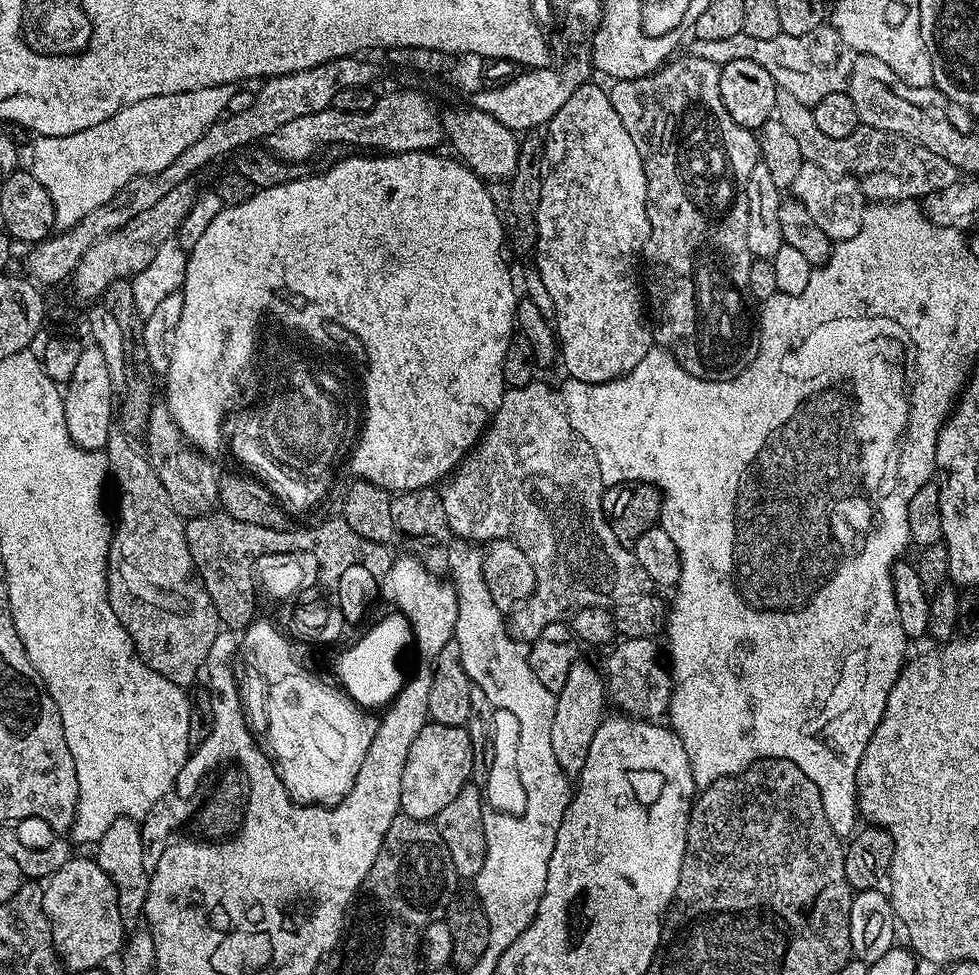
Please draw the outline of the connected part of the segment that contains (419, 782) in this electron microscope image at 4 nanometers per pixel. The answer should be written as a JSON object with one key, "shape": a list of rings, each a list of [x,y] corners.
{"shape":[[[424,724],[410,746],[410,754],[406,754],[400,787],[400,812],[410,818],[435,821],[438,813],[458,794],[458,790],[462,790],[462,786],[470,783],[471,778],[472,747],[467,727]]]}

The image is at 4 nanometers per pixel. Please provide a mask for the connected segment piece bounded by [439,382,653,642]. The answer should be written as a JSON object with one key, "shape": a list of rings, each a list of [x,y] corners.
{"shape":[[[533,382],[526,386],[508,388],[505,391],[498,410],[492,413],[490,423],[485,428],[484,435],[480,437],[476,447],[456,465],[454,471],[443,481],[442,487],[439,489],[442,507],[446,510],[446,522],[450,526],[453,537],[473,542],[512,540],[522,550],[522,554],[526,554],[526,558],[530,558],[530,566],[534,566],[536,590],[532,594],[532,599],[527,601],[526,606],[515,609],[507,621],[508,630],[512,633],[512,637],[521,642],[530,642],[534,638],[538,638],[538,634],[542,634],[545,626],[557,623],[563,617],[560,616],[563,612],[568,614],[577,608],[606,608],[611,610],[623,600],[628,600],[632,596],[640,596],[653,587],[650,574],[646,574],[646,570],[642,570],[635,551],[629,545],[618,542],[618,538],[614,538],[614,530],[610,530],[608,519],[604,517],[603,503],[606,486],[600,477],[598,458],[594,458],[594,450],[590,450],[590,442],[586,442],[586,438],[579,436],[574,430],[574,426],[570,426],[570,418],[561,393],[557,389],[555,392],[548,384],[540,383]]]}

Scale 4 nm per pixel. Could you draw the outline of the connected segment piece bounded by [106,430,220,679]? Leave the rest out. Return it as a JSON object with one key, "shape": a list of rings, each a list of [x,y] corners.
{"shape":[[[112,430],[108,435],[108,447],[106,449],[108,470],[111,479],[113,481],[116,479],[116,492],[120,497],[116,500],[116,516],[114,512],[114,531],[112,534],[107,597],[113,614],[118,618],[118,622],[128,629],[128,636],[132,640],[132,646],[136,650],[136,655],[148,656],[148,661],[157,667],[159,672],[169,672],[172,675],[172,679],[181,679],[187,675],[188,670],[193,669],[196,667],[196,664],[204,661],[206,642],[212,641],[214,625],[220,619],[218,618],[218,610],[214,610],[214,602],[210,602],[210,594],[206,594],[204,584],[200,581],[200,577],[196,575],[196,567],[190,558],[190,550],[188,549],[186,534],[184,533],[185,521],[176,513],[174,506],[170,506],[170,498],[166,498],[166,489],[162,487],[162,482],[158,482],[158,474],[154,474],[147,455],[141,449],[139,452],[132,444],[135,443],[120,430]]]}

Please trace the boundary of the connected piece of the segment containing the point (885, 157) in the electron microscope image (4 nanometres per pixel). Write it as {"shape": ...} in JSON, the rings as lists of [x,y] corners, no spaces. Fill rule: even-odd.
{"shape":[[[777,91],[775,119],[786,126],[786,130],[795,141],[798,142],[798,150],[802,150],[805,161],[809,164],[817,164],[820,168],[827,168],[829,172],[851,174],[856,178],[865,178],[862,187],[867,199],[872,202],[879,202],[884,196],[884,182],[890,182],[890,197],[897,200],[919,201],[926,195],[934,194],[935,191],[942,191],[958,180],[958,170],[950,162],[936,160],[935,156],[928,156],[926,146],[917,144],[914,148],[904,148],[908,139],[899,136],[897,140],[892,140],[894,134],[888,133],[883,136],[878,130],[861,127],[858,135],[847,136],[841,140],[830,138],[818,130],[818,125],[814,123],[814,114],[811,107],[798,102],[794,94]],[[900,164],[900,176],[890,180],[884,178],[884,166],[898,166]],[[894,182],[894,184],[892,184]]]}

